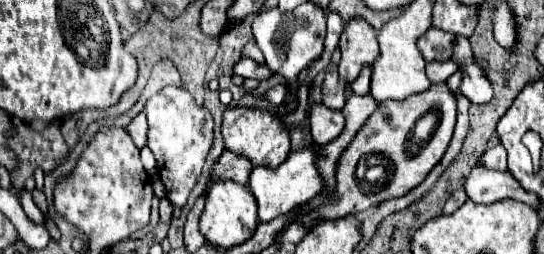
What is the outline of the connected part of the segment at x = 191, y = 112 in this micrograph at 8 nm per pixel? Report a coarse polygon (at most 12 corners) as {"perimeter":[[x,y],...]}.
{"perimeter":[[184,87],[146,103],[148,147],[172,205],[184,207],[214,119]]}

